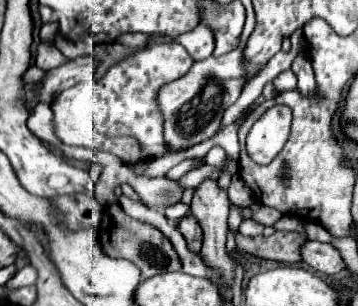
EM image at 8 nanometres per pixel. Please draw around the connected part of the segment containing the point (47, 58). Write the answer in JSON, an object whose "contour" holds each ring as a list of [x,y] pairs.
{"contour":[[[40,44],[36,48],[36,66],[42,68],[42,70],[50,70],[50,68],[56,68],[60,64],[64,64],[66,58],[54,48],[54,46],[46,46],[46,44]]]}

